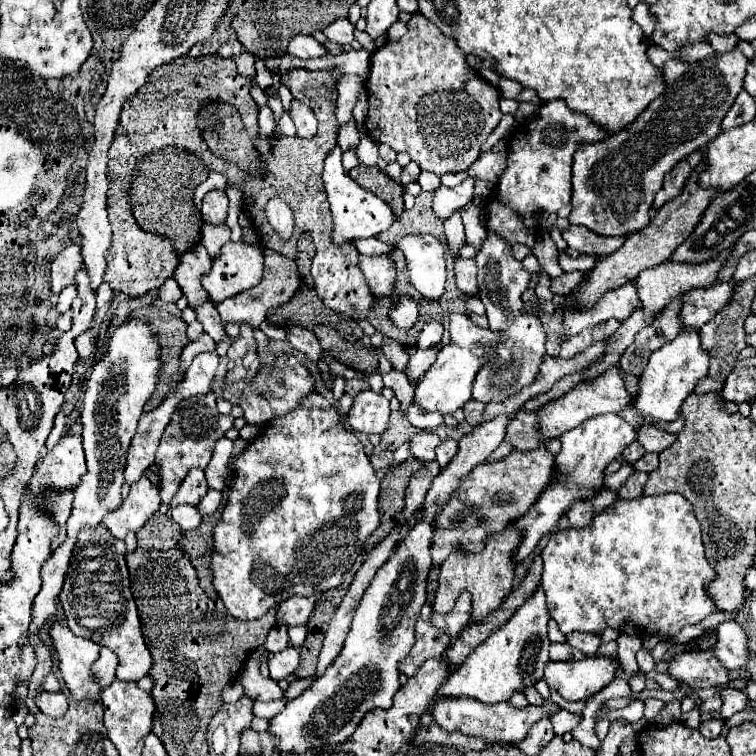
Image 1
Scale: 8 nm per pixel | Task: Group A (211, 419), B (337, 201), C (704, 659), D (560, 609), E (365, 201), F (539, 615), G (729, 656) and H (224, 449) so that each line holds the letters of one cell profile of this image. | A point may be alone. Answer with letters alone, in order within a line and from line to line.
A
B E
C
D
F
G
H

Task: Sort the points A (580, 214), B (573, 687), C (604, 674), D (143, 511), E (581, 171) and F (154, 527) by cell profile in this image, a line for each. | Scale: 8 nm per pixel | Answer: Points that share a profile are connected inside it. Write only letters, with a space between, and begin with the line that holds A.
A E
B C
D
F

